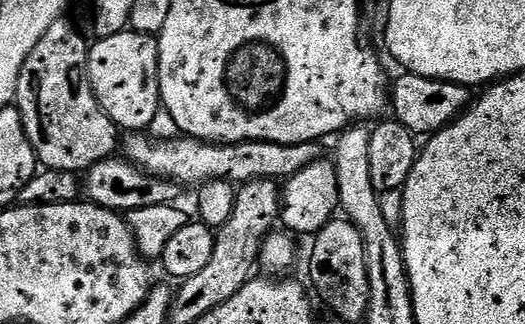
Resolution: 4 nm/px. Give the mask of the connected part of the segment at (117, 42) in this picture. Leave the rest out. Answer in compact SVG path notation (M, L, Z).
M130 28L123 30L120 34L114 34L108 38L100 38L87 51L87 75L91 81L93 92L97 96L97 100L101 104L101 108L109 116L109 120L113 120L113 124L119 127L123 132L143 132L153 124L153 116L157 116L157 112L161 108L159 101L159 40L154 34L138 34L136 30Z

